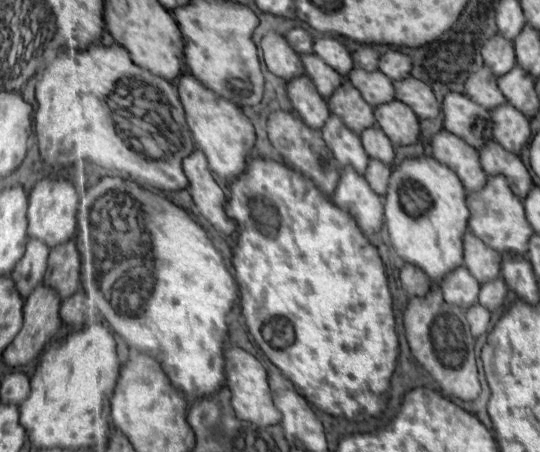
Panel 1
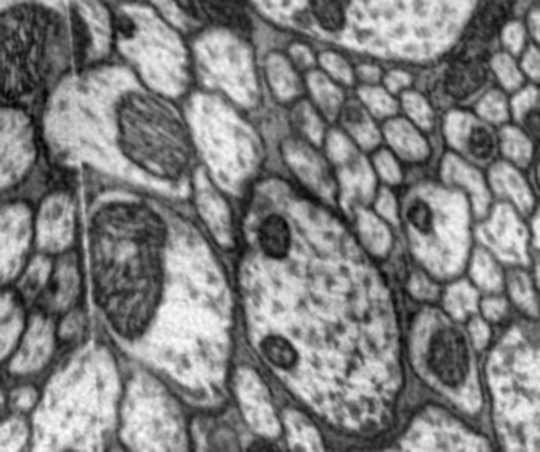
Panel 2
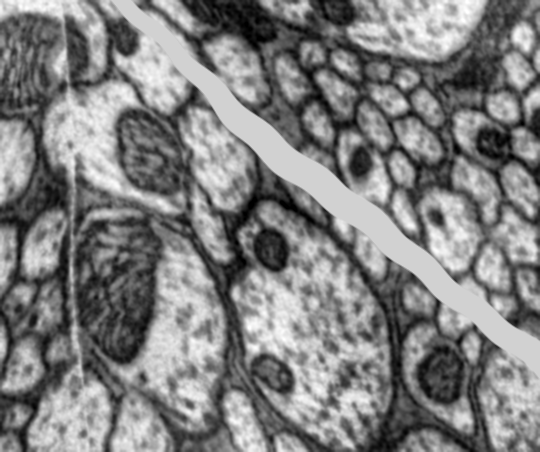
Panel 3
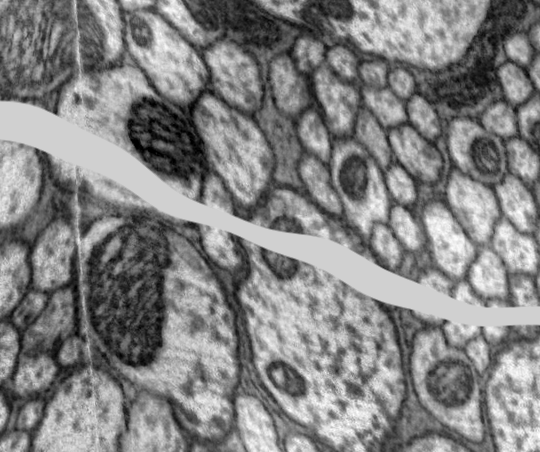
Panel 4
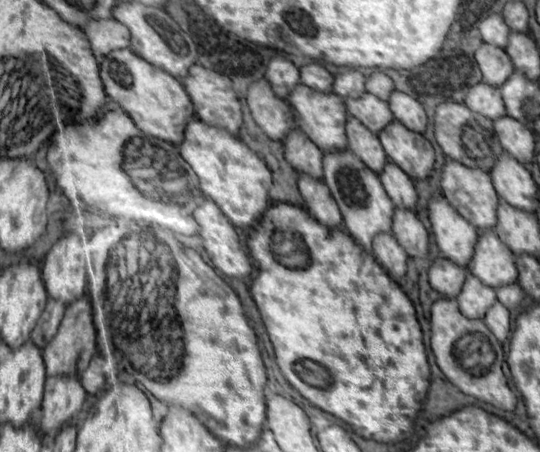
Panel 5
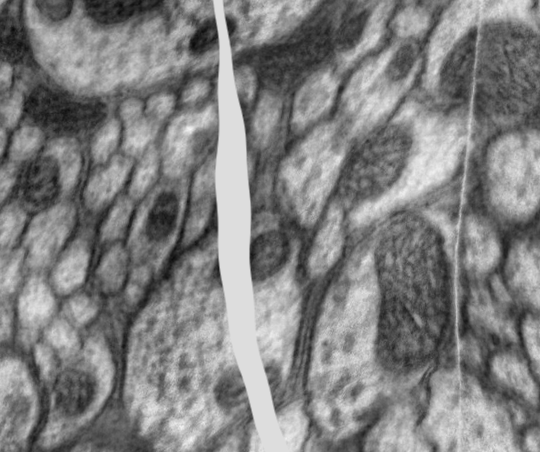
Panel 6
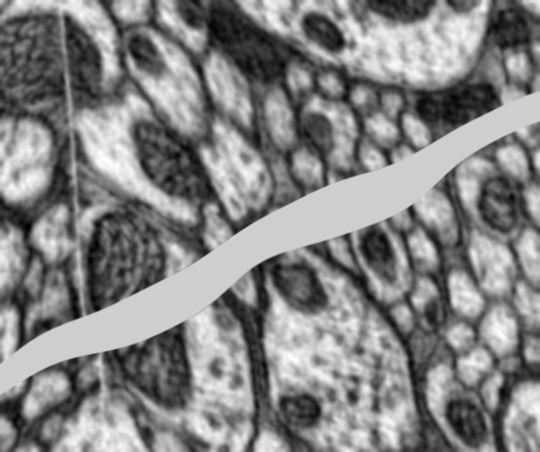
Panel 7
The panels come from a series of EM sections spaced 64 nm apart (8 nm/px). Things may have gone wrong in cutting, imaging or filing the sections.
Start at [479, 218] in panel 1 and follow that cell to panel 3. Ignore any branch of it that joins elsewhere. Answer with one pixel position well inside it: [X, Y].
[519, 238]

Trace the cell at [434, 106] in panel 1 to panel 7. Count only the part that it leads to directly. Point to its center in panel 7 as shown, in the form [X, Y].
[417, 134]

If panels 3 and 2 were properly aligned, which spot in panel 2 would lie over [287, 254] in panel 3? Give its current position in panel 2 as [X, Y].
[295, 245]

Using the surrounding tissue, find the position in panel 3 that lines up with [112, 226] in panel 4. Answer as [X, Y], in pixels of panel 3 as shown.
[107, 222]

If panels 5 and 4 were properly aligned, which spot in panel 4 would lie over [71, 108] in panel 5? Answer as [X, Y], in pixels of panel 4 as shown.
[94, 63]

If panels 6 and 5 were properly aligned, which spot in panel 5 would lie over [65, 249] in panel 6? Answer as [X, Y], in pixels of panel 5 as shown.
[460, 221]

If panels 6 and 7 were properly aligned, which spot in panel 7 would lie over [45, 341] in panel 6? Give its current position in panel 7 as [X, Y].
[491, 363]

